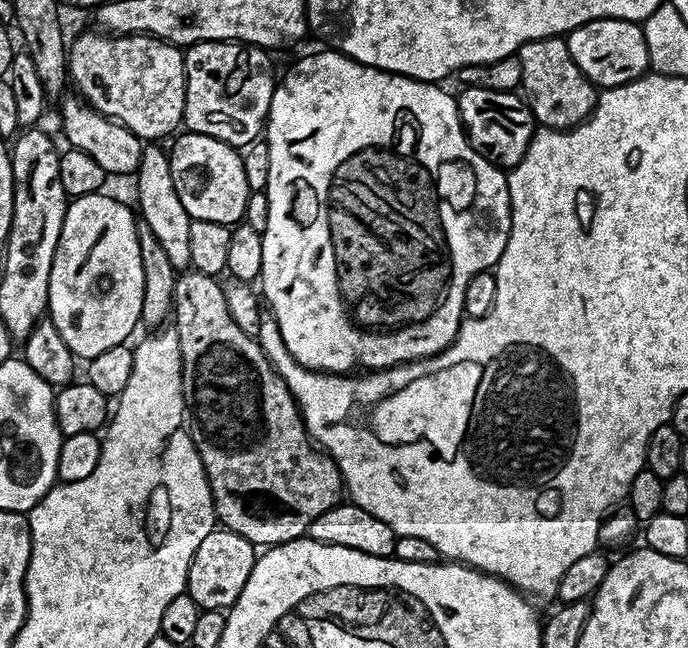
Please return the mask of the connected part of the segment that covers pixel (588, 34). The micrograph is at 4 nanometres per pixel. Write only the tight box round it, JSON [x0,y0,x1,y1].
[567,20,649,89]

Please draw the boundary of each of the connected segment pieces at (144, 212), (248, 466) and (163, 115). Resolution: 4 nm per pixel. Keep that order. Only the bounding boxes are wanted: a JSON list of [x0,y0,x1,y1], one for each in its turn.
[[135,146,190,270],[172,270,346,546],[68,30,184,142]]

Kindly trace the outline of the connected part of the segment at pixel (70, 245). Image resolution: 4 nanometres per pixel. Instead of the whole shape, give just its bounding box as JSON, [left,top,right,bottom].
[47,191,142,361]

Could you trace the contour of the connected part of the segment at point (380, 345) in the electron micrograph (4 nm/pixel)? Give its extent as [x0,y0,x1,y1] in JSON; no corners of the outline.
[258,50,512,374]

